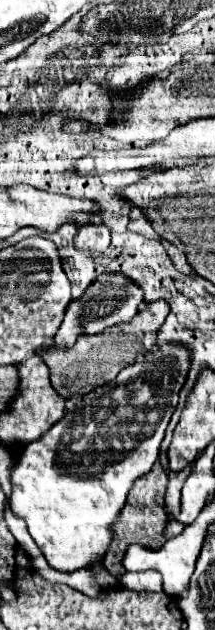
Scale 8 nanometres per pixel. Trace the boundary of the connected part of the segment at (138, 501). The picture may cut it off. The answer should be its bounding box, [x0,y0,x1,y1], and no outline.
[105,462,167,578]

